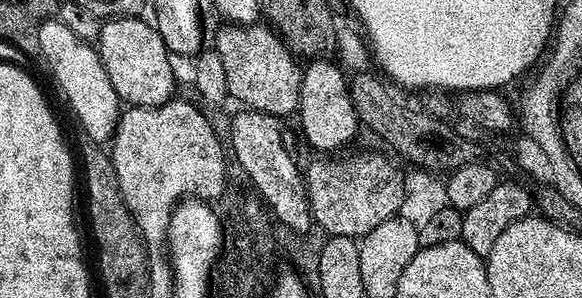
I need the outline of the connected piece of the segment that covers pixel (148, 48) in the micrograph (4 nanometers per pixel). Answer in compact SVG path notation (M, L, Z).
M140 16L107 19L100 27L100 59L121 103L128 106L161 106L163 102L173 101L175 95L172 94L176 90L176 74L172 71L174 58L155 25L142 19Z

